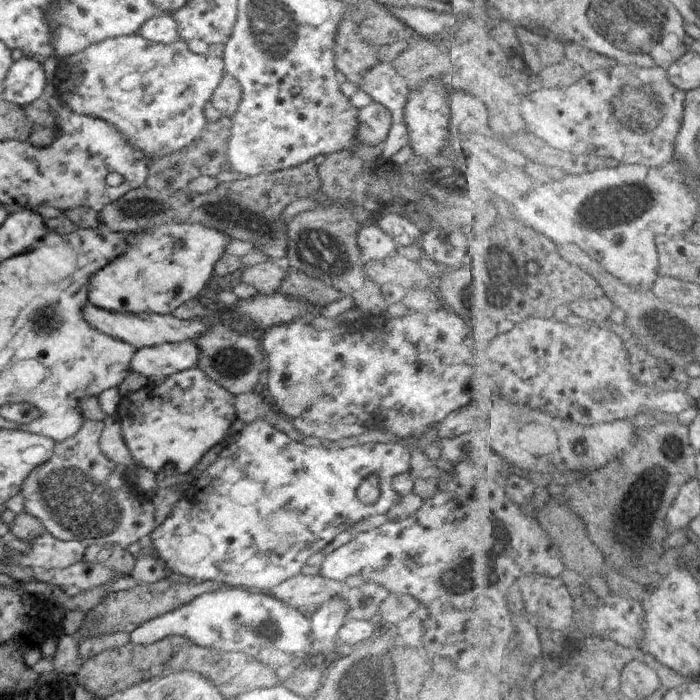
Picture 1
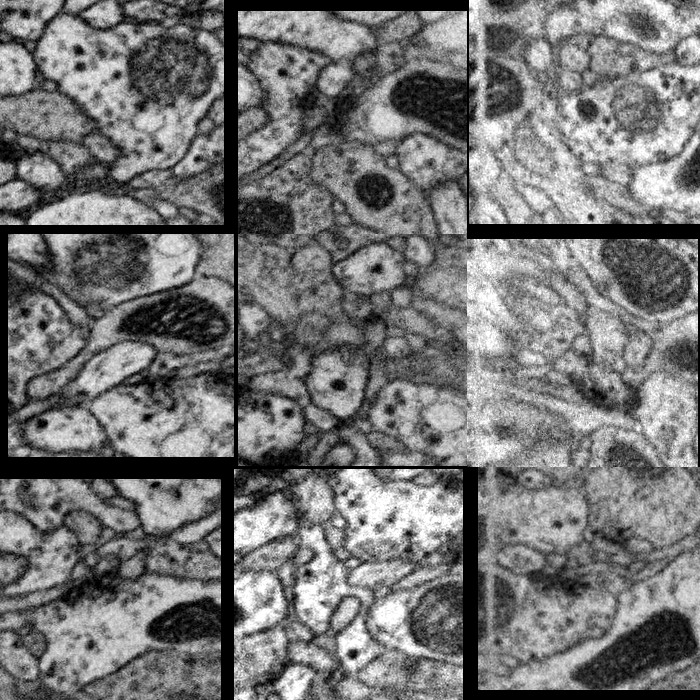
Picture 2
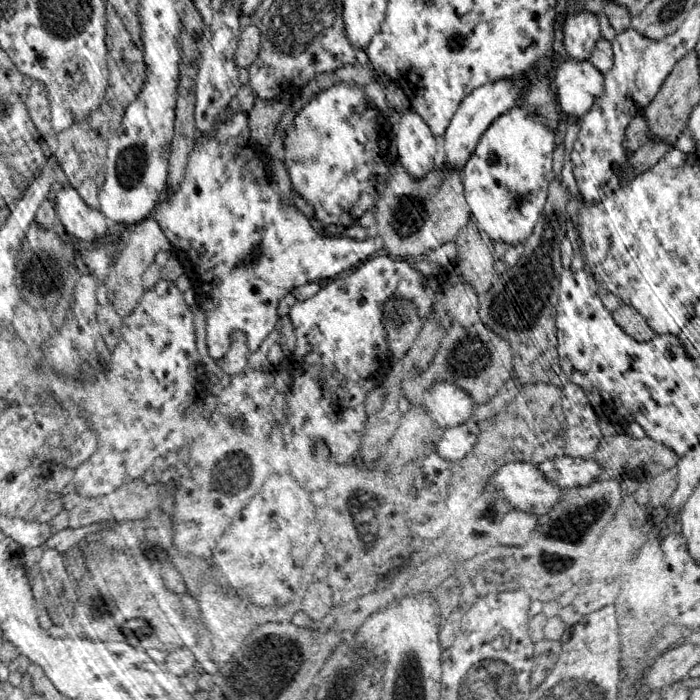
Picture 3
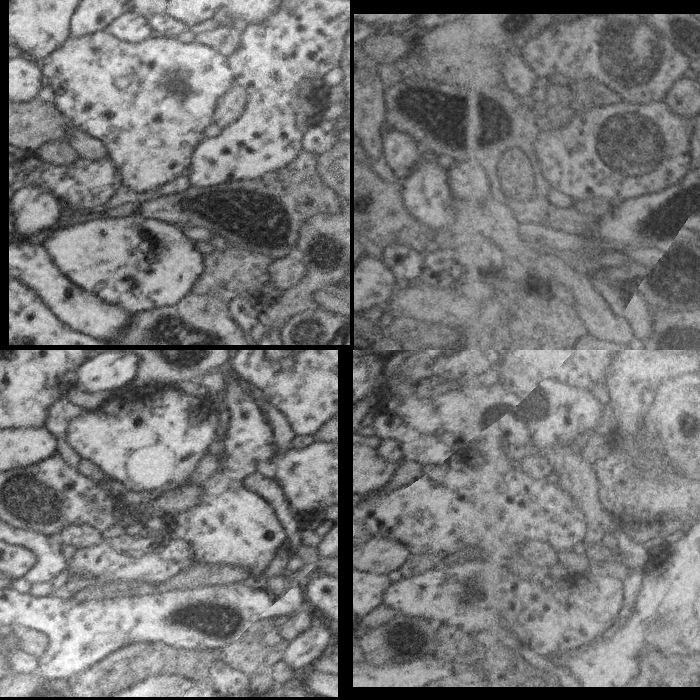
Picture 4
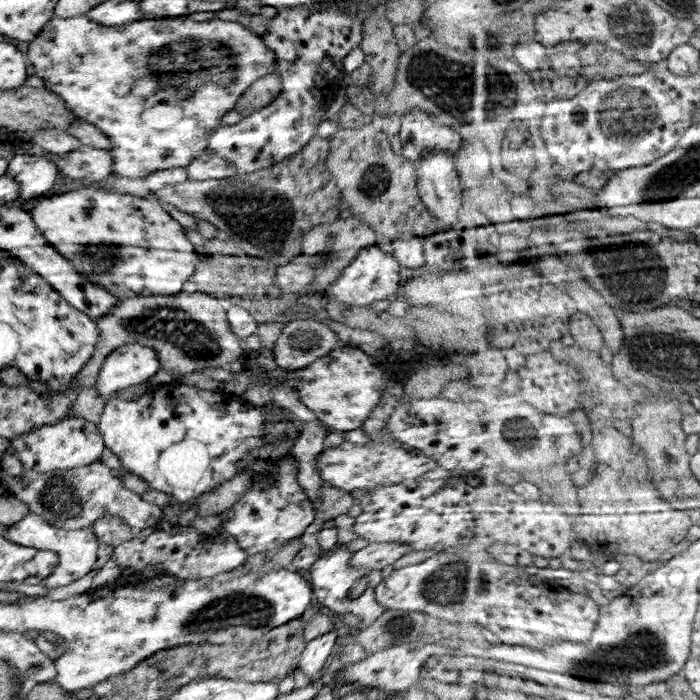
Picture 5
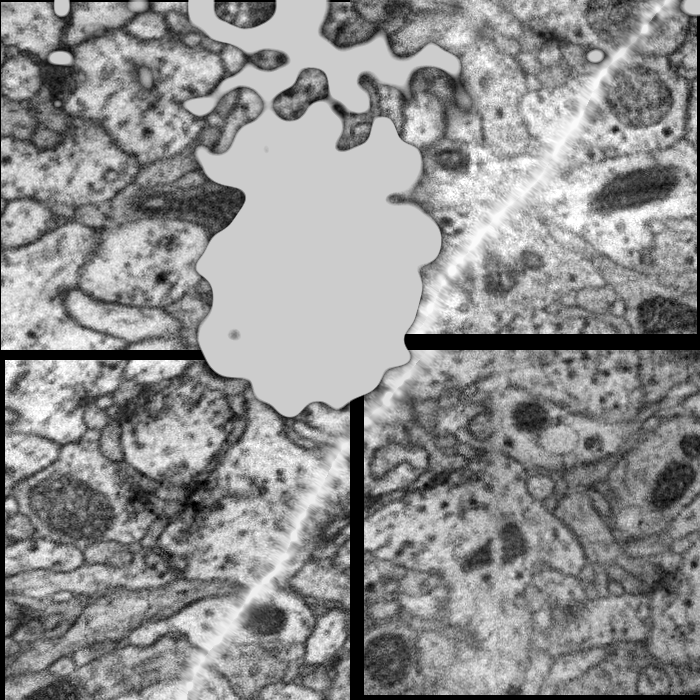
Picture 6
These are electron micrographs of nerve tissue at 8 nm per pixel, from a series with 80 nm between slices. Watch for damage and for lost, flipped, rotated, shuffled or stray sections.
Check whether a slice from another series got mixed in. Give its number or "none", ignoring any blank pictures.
none

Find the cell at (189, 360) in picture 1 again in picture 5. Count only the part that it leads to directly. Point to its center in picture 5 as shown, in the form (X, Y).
(136, 364)

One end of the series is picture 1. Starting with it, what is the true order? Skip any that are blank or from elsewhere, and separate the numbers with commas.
1, 6, 3, 4, 5, 2

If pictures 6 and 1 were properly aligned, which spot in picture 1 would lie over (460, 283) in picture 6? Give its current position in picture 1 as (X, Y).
(463, 319)

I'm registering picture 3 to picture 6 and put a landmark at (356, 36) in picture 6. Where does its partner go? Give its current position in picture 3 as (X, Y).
(647, 459)

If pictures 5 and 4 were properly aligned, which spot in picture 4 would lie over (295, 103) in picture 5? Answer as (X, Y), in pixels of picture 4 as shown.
(270, 119)

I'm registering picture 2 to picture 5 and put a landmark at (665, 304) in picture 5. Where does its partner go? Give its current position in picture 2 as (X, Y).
(688, 308)

